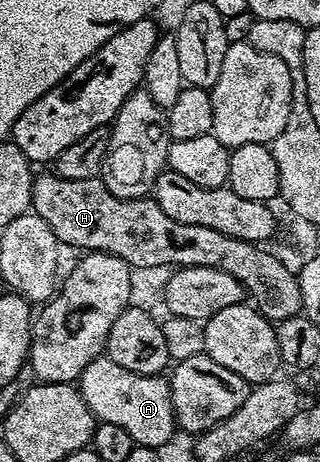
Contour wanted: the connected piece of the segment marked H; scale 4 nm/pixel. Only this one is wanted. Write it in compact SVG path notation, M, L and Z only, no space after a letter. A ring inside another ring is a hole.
M53 170L35 175L34 185L32 186L32 198L30 206L32 212L44 218L48 222L48 227L55 234L59 245L70 248L82 248L83 253L88 252L106 252L109 256L120 258L125 264L130 265L131 269L138 267L164 266L171 270L179 268L222 268L228 274L232 274L232 278L236 278L236 282L240 282L243 293L248 297L249 303L258 309L258 313L271 322L277 322L284 318L292 318L299 315L302 311L302 303L300 302L300 282L298 281L295 269L289 268L282 260L277 260L270 252L265 252L265 247L259 246L257 243L249 240L241 240L240 238L232 238L228 234L220 234L220 230L208 230L208 226L192 226L188 222L176 222L176 218L168 218L168 214L164 214L164 210L160 210L160 206L153 198L143 198L140 200L129 200L128 198L116 198L116 194L112 194L112 190L108 190L108 186L104 186L104 182L100 178L60 178L58 173Z

